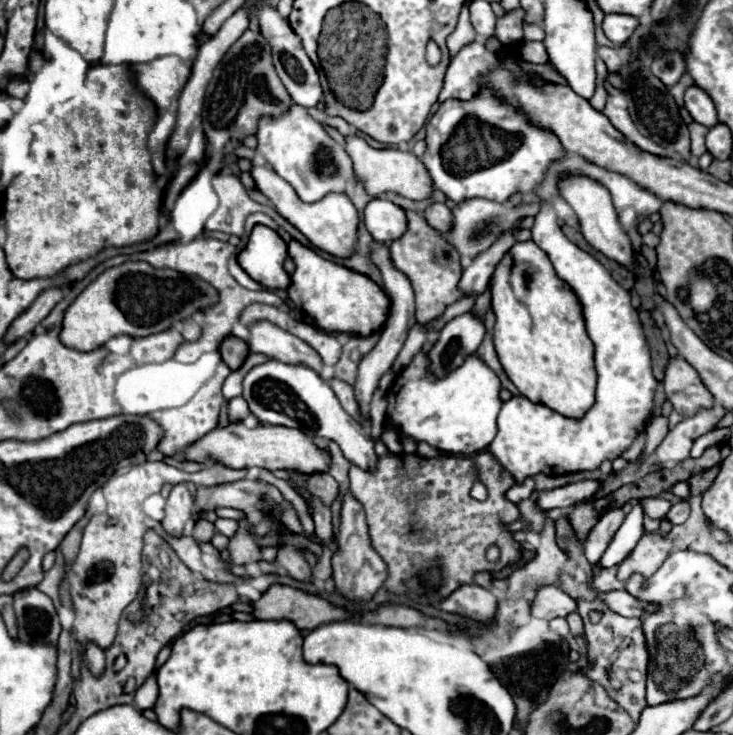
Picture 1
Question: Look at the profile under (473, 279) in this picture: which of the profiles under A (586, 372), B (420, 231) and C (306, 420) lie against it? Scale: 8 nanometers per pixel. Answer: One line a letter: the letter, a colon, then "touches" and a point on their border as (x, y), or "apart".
A: touches (498, 263)
B: touches (459, 279)
C: apart

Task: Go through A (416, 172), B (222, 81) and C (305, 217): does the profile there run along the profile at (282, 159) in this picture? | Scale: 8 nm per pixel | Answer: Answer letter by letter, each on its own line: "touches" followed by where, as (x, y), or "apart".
A: touches (351, 162)
B: touches (270, 115)
C: touches (294, 188)

